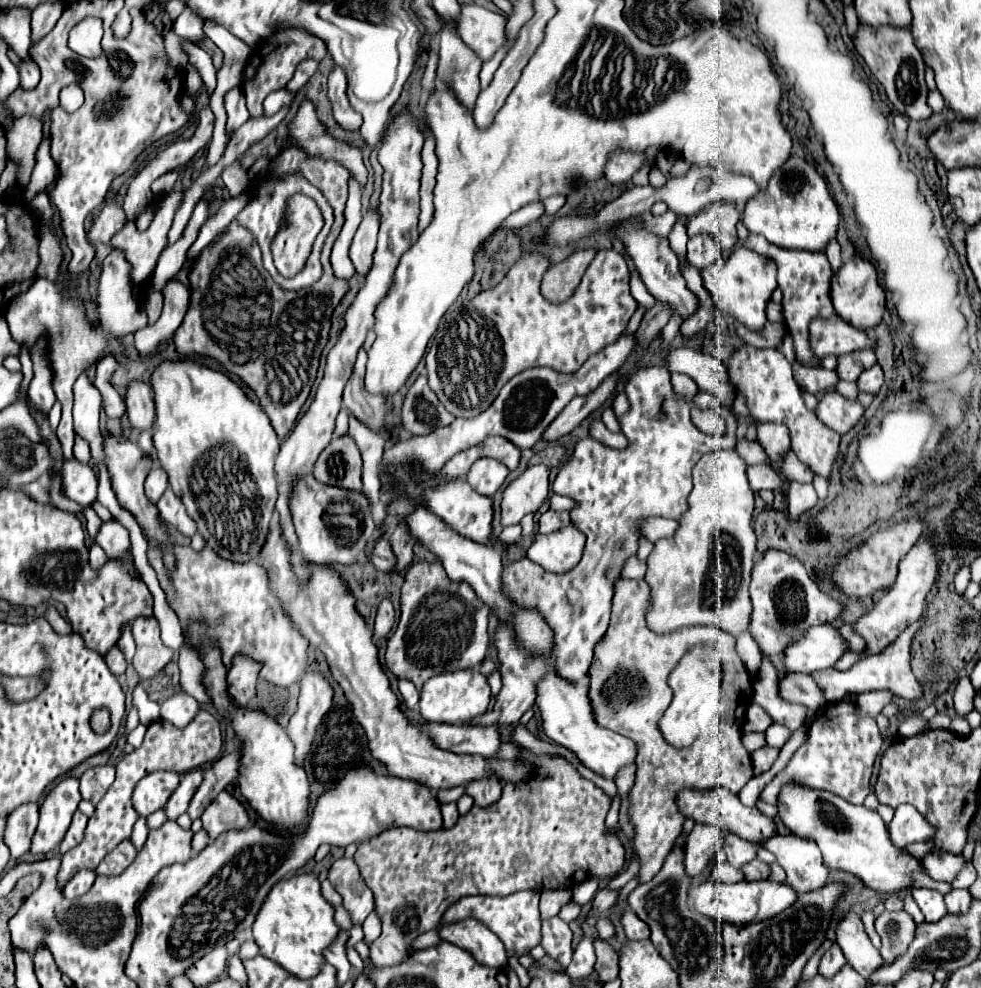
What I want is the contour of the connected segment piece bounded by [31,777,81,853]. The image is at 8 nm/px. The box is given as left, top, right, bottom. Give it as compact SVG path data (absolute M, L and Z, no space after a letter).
M65 777L39 805L39 825L31 841L31 853L49 853L59 847L71 817L81 801L79 779Z

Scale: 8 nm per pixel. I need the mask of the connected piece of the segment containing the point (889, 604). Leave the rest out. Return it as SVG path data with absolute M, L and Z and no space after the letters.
M925 535L923 539L919 539L913 549L905 555L905 559L901 559L899 563L899 575L895 579L895 585L881 597L881 601L875 605L875 609L867 615L863 615L861 619L857 619L853 623L853 629L857 635L861 635L865 639L865 655L875 655L881 653L887 645L891 645L901 631L905 631L911 623L915 623L923 611L925 611L925 595L931 589L931 583L935 581L937 575L937 559L935 559L935 545L933 539L929 539L929 535Z

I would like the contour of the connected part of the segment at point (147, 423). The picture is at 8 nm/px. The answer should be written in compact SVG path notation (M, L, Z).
M133 381L127 387L127 417L129 417L131 427L139 431L153 427L155 403L153 403L151 387L147 383Z

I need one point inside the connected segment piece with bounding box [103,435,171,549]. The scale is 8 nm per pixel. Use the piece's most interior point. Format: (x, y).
(128, 466)

